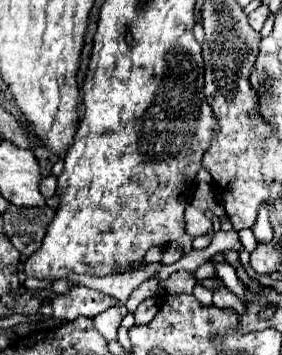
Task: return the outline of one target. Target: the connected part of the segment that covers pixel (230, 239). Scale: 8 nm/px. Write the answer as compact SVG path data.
M223 230L215 232L209 248L205 250L205 260L209 256L213 256L215 252L221 252L221 250L241 250L241 242L239 242L235 230L231 230L231 232L223 232Z

